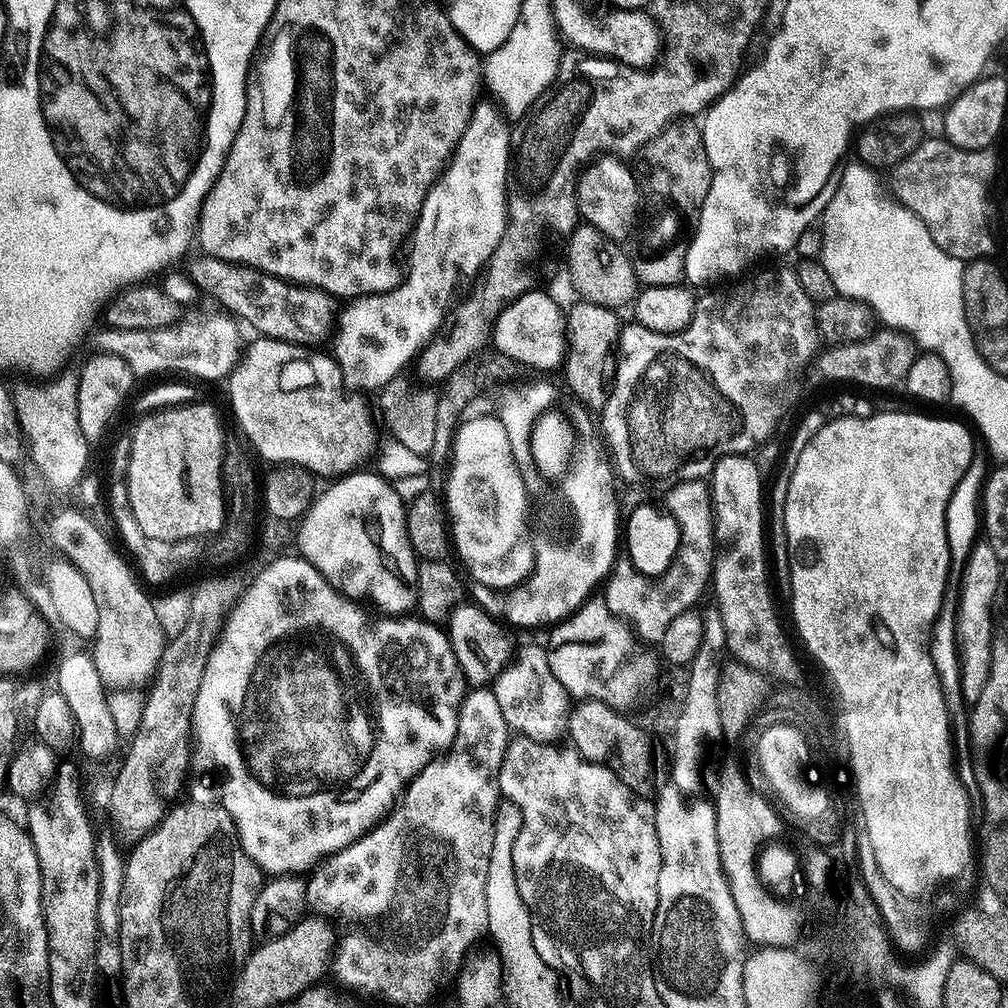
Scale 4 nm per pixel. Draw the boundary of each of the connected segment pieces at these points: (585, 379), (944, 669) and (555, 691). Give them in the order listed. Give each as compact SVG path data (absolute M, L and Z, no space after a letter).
M589 300L573 303L566 312L566 347L562 373L568 388L588 408L600 410L607 402L610 369L614 364L622 320L611 308L591 304Z
M980 454L973 455L966 474L962 474L958 486L954 486L954 494L950 494L950 502L946 506L946 542L950 550L948 589L944 592L936 625L932 627L932 642L928 646L930 658L934 662L934 670L940 679L942 694L948 707L948 715L952 721L952 743L954 745L954 756L957 761L970 759L974 755L974 749L971 745L972 735L968 729L970 704L969 701L964 699L964 691L962 690L956 615L960 605L960 588L964 577L964 567L970 558L973 546L977 544L978 537L982 532L982 489L989 471L990 464L987 464L980 457Z
M524 644L515 649L514 655L508 664L498 673L490 685L494 698L498 698L498 707L502 709L502 718L506 718L509 729L516 736L525 736L539 744L550 744L559 741L559 736L565 735L570 711L570 697L568 691L554 678L554 670L550 670L548 653L545 645Z

